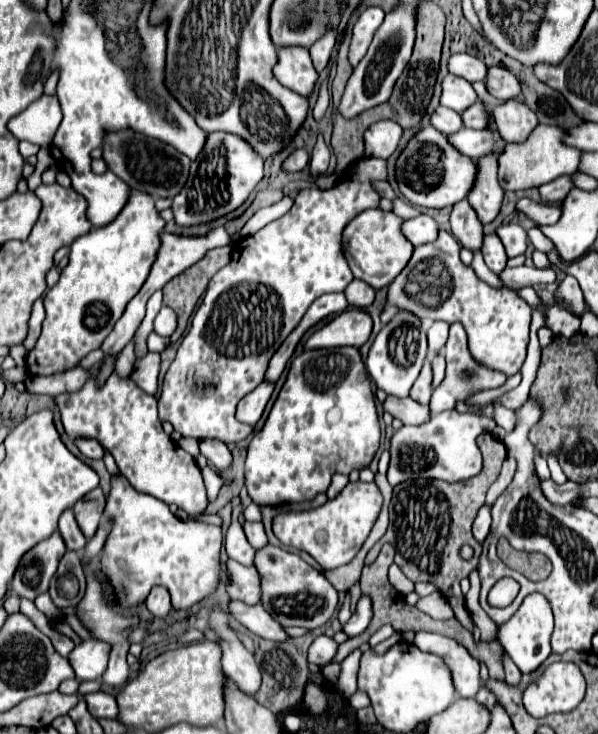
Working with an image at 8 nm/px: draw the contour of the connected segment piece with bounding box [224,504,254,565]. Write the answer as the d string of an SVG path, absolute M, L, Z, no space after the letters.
M241 504L233 507L232 522L228 527L228 531L226 531L226 537L224 537L224 549L226 549L230 559L234 559L242 565L252 565L254 549L252 549L252 545L248 545L248 539L244 537L244 529L238 523L238 515L242 511L243 506Z

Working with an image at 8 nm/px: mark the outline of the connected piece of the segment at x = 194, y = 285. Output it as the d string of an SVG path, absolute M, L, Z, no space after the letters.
M232 247L212 249L204 259L200 259L196 265L192 265L184 273L176 275L162 289L164 291L164 305L176 313L178 325L188 323L188 319L190 319L198 299L206 291L212 275L216 271L220 271L224 265L228 265L230 251L232 251Z

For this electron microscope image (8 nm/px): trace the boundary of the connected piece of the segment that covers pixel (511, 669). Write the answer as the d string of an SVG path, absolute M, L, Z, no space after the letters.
M506 653L502 657L502 665L504 665L505 682L512 686L518 685L520 682L520 669L512 663L512 659Z

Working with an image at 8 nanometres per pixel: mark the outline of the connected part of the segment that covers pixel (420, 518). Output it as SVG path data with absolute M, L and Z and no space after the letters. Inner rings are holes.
M482 433L476 439L476 443L484 455L480 475L458 483L444 483L440 479L414 479L396 485L390 501L390 527L386 535L380 539L380 543L394 545L394 563L410 581L426 581L438 587L438 591L446 597L448 605L452 607L454 617L468 631L472 631L474 625L464 605L464 595L460 593L460 581L478 567L480 543L472 535L472 523L478 509L484 505L488 487L498 479L502 461L506 459L504 443L496 439L492 433ZM464 543L474 549L474 557L470 561L464 561L458 555Z

